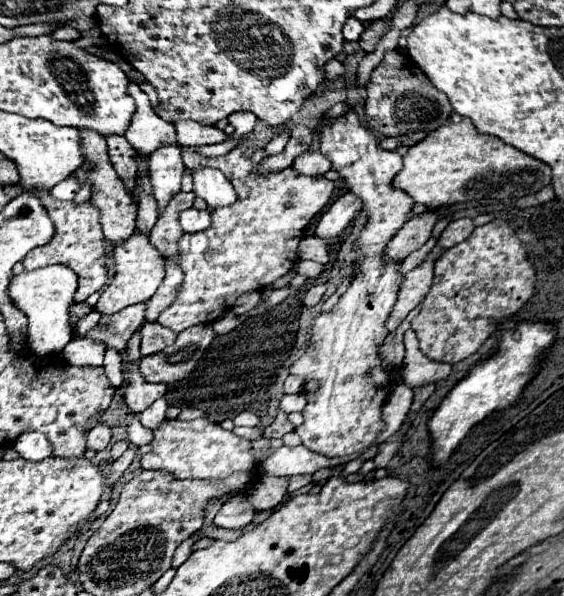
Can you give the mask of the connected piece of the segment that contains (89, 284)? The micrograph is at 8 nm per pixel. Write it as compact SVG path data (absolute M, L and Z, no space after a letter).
M53 201L53 225L55 237L51 237L51 243L35 247L23 259L23 265L27 271L53 263L69 267L79 277L75 301L85 301L91 293L99 291L107 283L107 269L105 269L107 251L103 243L103 231L99 227L99 211L95 211L95 207L91 207L89 201L83 205L73 205L71 201Z

